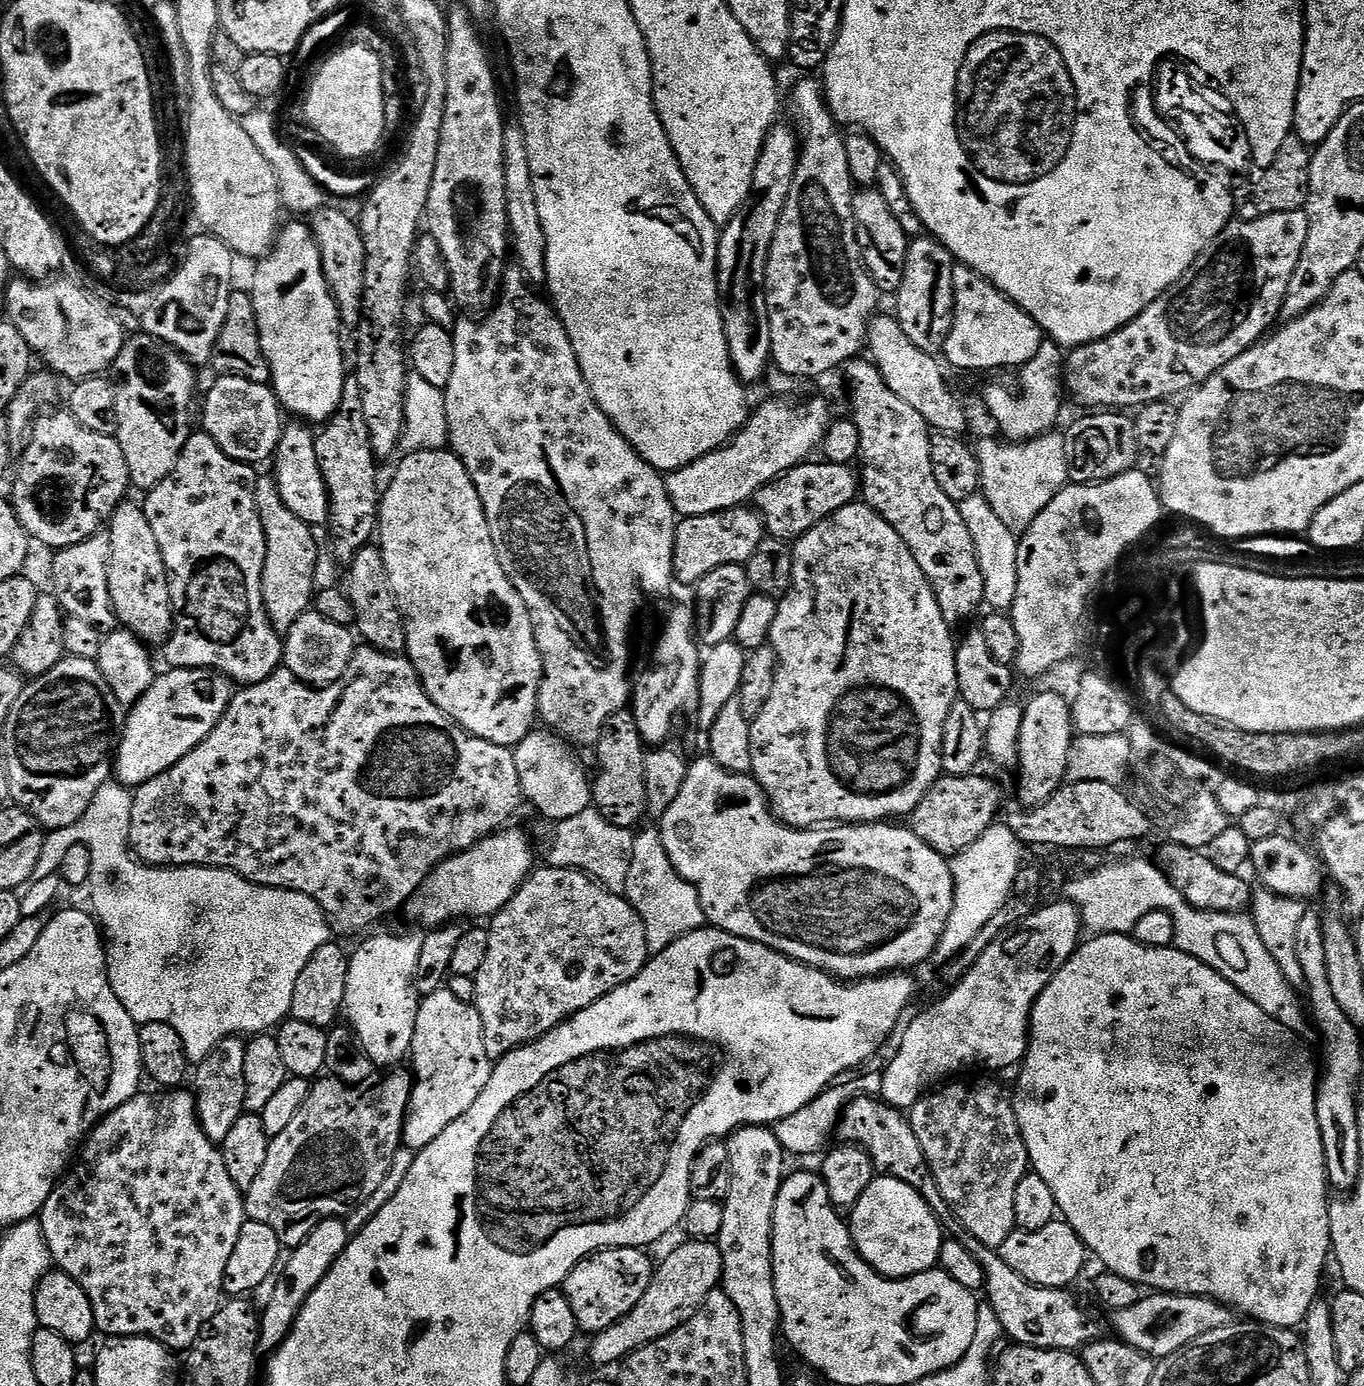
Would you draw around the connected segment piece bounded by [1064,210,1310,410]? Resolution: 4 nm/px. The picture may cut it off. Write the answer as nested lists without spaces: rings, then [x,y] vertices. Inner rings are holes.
[[[1304,210],[1269,212],[1257,215],[1255,218],[1257,220],[1239,220],[1239,218],[1236,218],[1228,223],[1204,247],[1204,253],[1193,262],[1190,270],[1186,270],[1184,277],[1174,287],[1169,288],[1164,295],[1159,296],[1154,302],[1150,302],[1150,306],[1146,306],[1142,310],[1142,314],[1135,316],[1129,324],[1122,326],[1106,338],[1071,349],[1064,361],[1064,387],[1070,400],[1072,396],[1073,402],[1081,404],[1084,410],[1139,410],[1146,404],[1153,404],[1156,400],[1176,398],[1179,392],[1184,392],[1183,394],[1191,393],[1193,389],[1203,384],[1205,380],[1210,379],[1218,370],[1222,370],[1222,366],[1234,362],[1234,358],[1238,358],[1253,344],[1259,344],[1265,333],[1273,327],[1271,324],[1277,323],[1280,307],[1286,298],[1286,290],[1290,286],[1290,278],[1294,278],[1294,270],[1298,266],[1298,262],[1302,258],[1302,250],[1306,246],[1306,234],[1310,230],[1310,222],[1308,221],[1308,213]]]

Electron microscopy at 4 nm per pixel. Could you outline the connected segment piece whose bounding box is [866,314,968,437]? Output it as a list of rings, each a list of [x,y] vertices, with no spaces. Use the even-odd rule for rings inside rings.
[[[895,315],[873,316],[868,326],[866,348],[869,353],[872,351],[871,359],[882,374],[886,386],[890,386],[890,390],[894,390],[902,402],[918,410],[933,433],[959,437],[965,435],[968,412],[963,402],[948,389],[948,380],[944,377],[945,365],[937,357],[926,354],[926,350],[918,350],[918,346],[914,346],[914,342],[910,342],[909,336],[902,330]]]

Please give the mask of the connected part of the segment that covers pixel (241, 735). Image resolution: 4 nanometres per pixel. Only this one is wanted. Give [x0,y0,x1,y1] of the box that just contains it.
[128,646,524,936]

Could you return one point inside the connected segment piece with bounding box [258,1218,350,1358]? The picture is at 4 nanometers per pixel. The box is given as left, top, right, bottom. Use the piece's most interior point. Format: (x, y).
(307, 1264)

